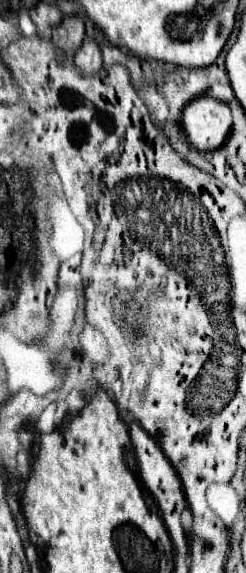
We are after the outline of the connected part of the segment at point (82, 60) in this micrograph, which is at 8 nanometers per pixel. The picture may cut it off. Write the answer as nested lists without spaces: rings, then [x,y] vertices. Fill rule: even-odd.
[[[85,36],[83,44],[79,46],[79,50],[75,52],[75,66],[81,74],[85,76],[91,76],[91,74],[97,74],[103,66],[103,60],[101,60],[101,50],[97,46],[97,42],[89,36]]]

